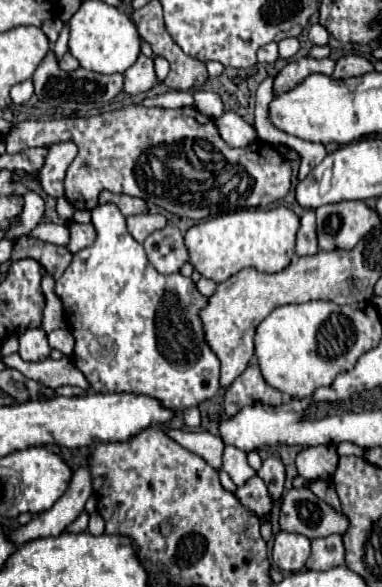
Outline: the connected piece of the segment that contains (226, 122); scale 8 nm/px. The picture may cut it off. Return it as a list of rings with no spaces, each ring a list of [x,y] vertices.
[[[223,112],[221,118],[215,120],[215,126],[221,134],[221,138],[229,146],[247,146],[249,142],[257,140],[257,132],[253,126],[249,126],[239,114],[235,112]]]

